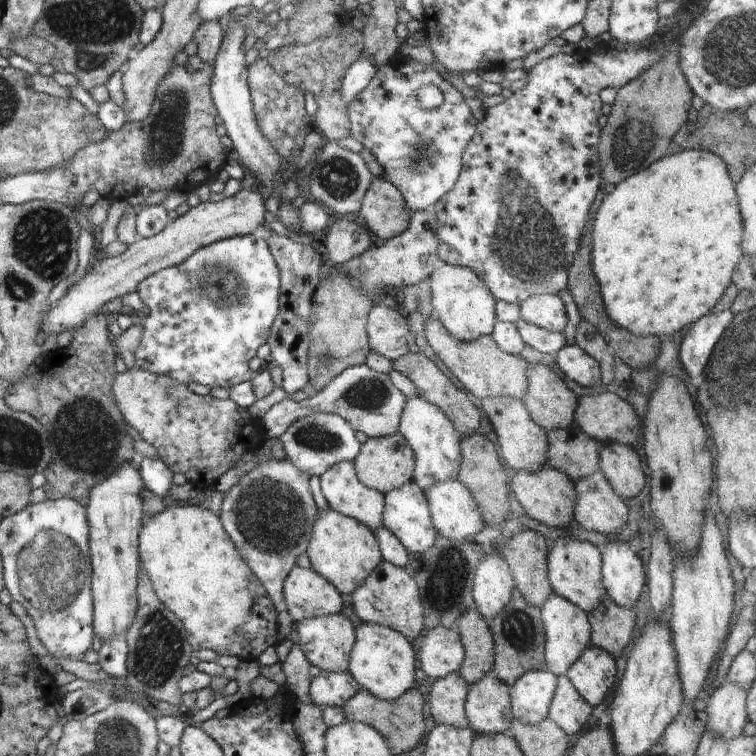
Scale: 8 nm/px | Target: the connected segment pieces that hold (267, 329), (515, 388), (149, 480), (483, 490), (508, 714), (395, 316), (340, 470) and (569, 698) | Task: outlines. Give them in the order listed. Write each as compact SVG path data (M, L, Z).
M253 235L234 236L230 239L220 240L205 248L200 248L179 266L166 268L154 275L148 276L138 284L137 292L144 304L143 332L140 343L134 352L137 367L154 375L169 377L184 387L196 383L211 388L222 387L232 389L234 386L246 381L248 372L250 372L249 361L257 356L258 348L267 343L269 338L274 320L279 312L279 271L266 241Z
M434 315L426 319L424 327L430 348L458 379L465 391L480 400L499 395L522 400L525 396L527 390L525 373L528 363L521 356L516 357L503 352L490 335L480 336L474 341L459 340L451 336Z
M139 458L139 472L142 476L144 487L158 498L168 497L173 485L173 473L170 468L156 458Z
M474 432L461 436L461 464L455 478L471 493L474 503L477 505L485 525L496 527L502 523L509 512L507 494L507 475L501 464L501 458L497 454L493 442L489 436Z
M493 673L469 686L465 714L471 728L480 733L509 733L514 720L509 687Z
M374 304L367 317L367 336L371 351L396 361L408 352L418 351L415 335L396 308Z
M339 461L320 475L320 488L330 509L343 516L354 518L375 532L383 525L384 495L372 488L367 488L358 480L352 461Z
M565 675L557 677L557 686L549 705L547 717L566 735L584 732L592 725L593 707L579 696Z

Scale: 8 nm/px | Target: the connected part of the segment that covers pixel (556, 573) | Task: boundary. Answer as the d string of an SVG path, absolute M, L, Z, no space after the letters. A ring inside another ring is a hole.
M572 536L557 539L547 554L547 576L552 591L586 614L592 611L608 595L602 585L601 554L590 542L576 540Z

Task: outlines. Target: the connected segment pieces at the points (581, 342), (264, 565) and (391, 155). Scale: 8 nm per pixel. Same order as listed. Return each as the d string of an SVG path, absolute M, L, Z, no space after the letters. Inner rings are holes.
M585 319L578 324L575 345L598 362L602 382L610 383L614 377L614 353L598 330Z
M273 457L244 474L238 484L226 492L219 507L224 531L238 555L264 586L277 613L279 642L260 653L256 659L260 666L272 666L279 661L277 646L294 630L284 601L283 583L296 565L296 558L307 550L311 529L318 517L309 479L287 459L278 461Z
M412 60L390 62L378 68L368 87L348 105L347 114L350 122L349 136L367 146L368 151L381 165L385 180L402 194L410 212L426 211L455 188L462 172L465 149L472 141L478 124L462 94L450 82L444 80L430 64ZM428 84L434 84L444 96L444 102L435 110L424 110L418 102L418 90Z

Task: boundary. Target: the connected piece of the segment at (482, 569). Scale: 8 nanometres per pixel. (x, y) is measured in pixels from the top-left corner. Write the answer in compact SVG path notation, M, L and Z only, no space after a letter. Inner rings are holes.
M485 554L477 563L473 579L475 610L488 622L511 600L515 587L502 555Z

